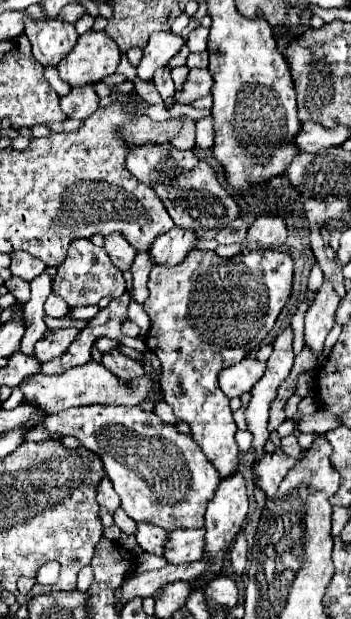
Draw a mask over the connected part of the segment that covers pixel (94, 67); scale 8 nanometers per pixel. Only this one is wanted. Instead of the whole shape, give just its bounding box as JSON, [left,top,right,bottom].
[57,30,121,86]

